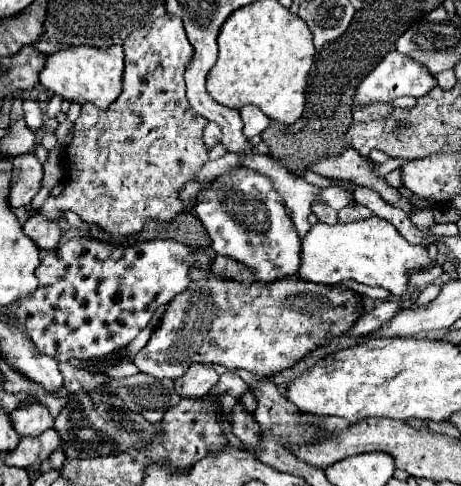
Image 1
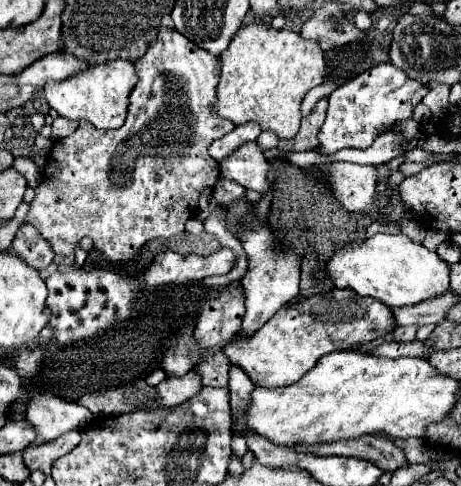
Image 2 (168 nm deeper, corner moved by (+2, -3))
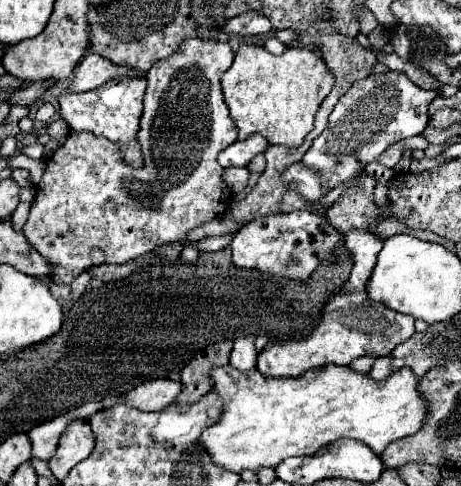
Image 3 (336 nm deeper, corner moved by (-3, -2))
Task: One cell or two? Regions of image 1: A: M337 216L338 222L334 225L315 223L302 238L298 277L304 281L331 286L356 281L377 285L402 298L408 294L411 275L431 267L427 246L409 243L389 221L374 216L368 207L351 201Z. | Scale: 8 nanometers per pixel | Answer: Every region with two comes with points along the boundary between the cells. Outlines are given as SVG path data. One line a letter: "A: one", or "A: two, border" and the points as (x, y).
A: two, border (373, 215), (352, 222), (338, 222)

